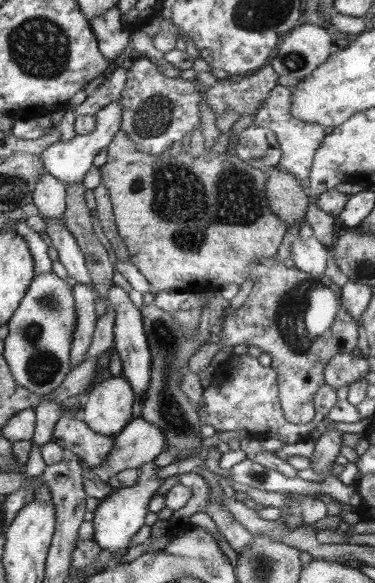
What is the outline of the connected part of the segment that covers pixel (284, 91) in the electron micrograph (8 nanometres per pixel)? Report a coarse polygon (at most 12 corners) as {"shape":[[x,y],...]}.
{"shape":[[276,85],[252,125],[276,134],[279,161],[309,177],[325,127],[290,111],[289,87]]}

